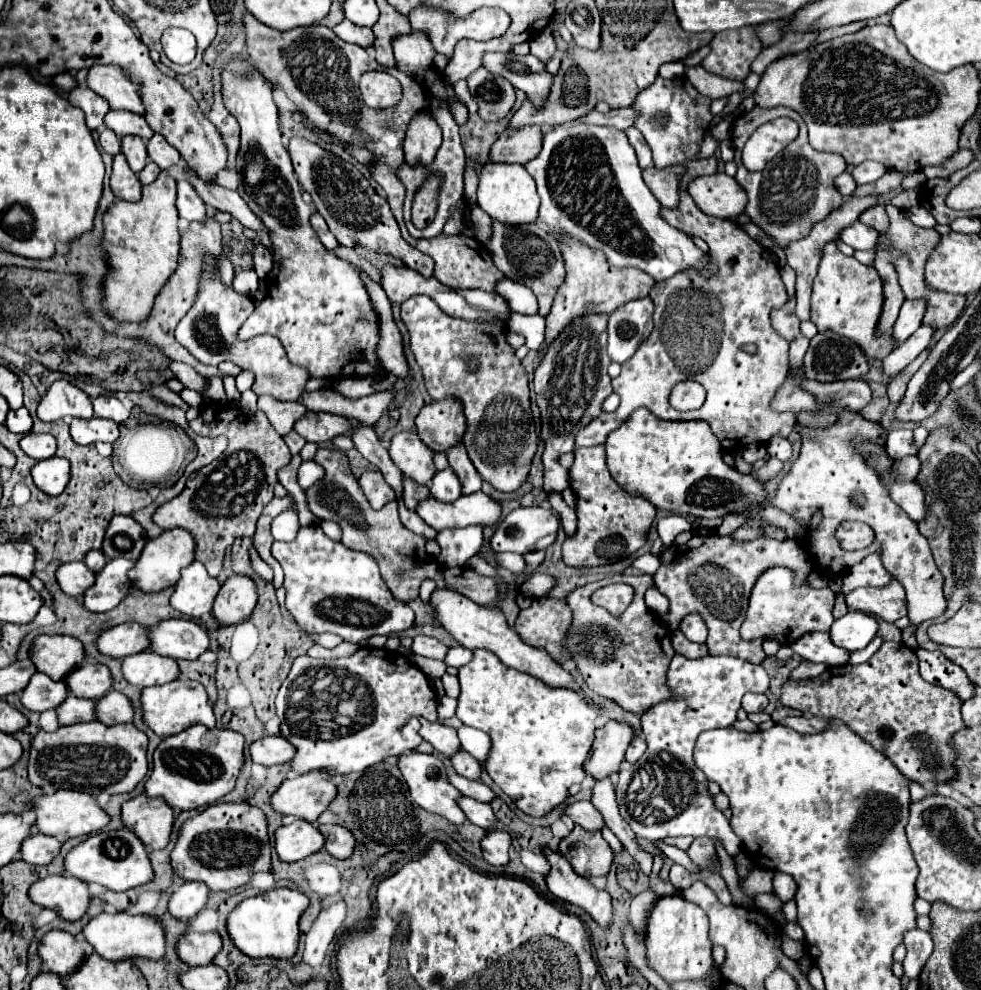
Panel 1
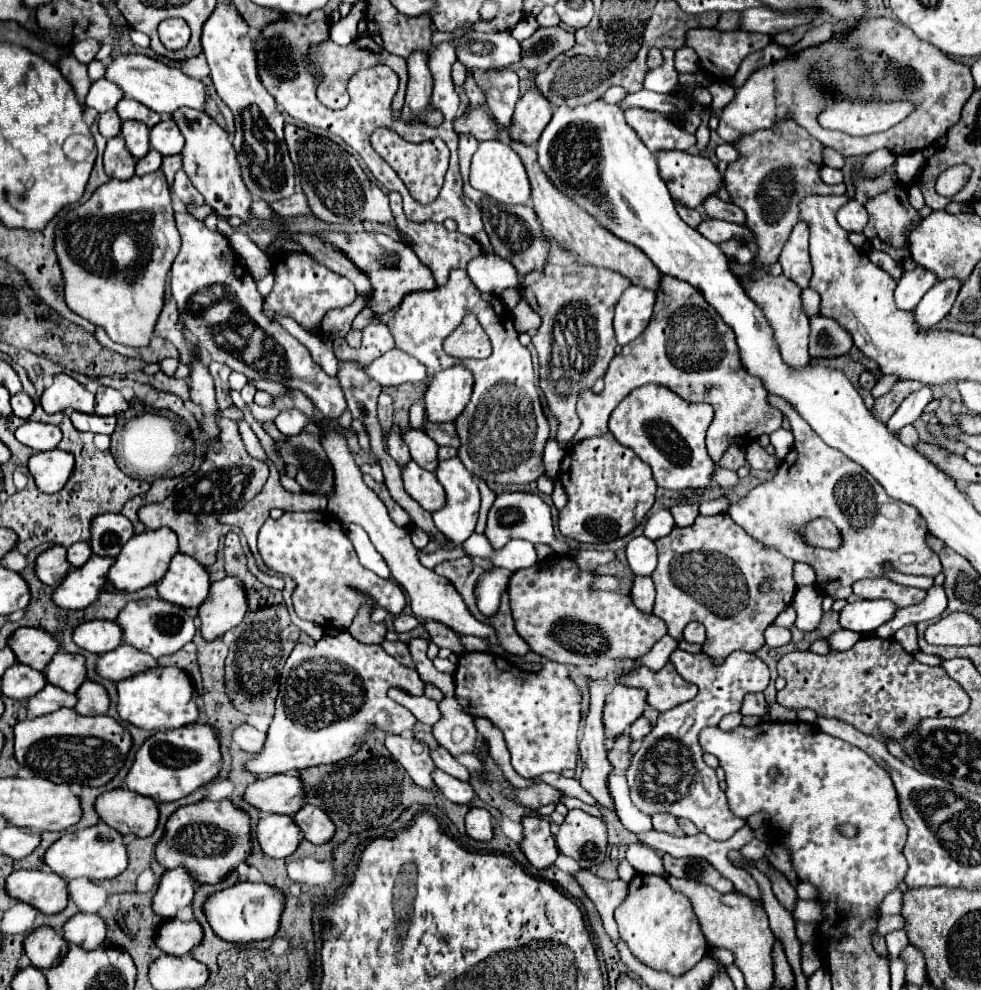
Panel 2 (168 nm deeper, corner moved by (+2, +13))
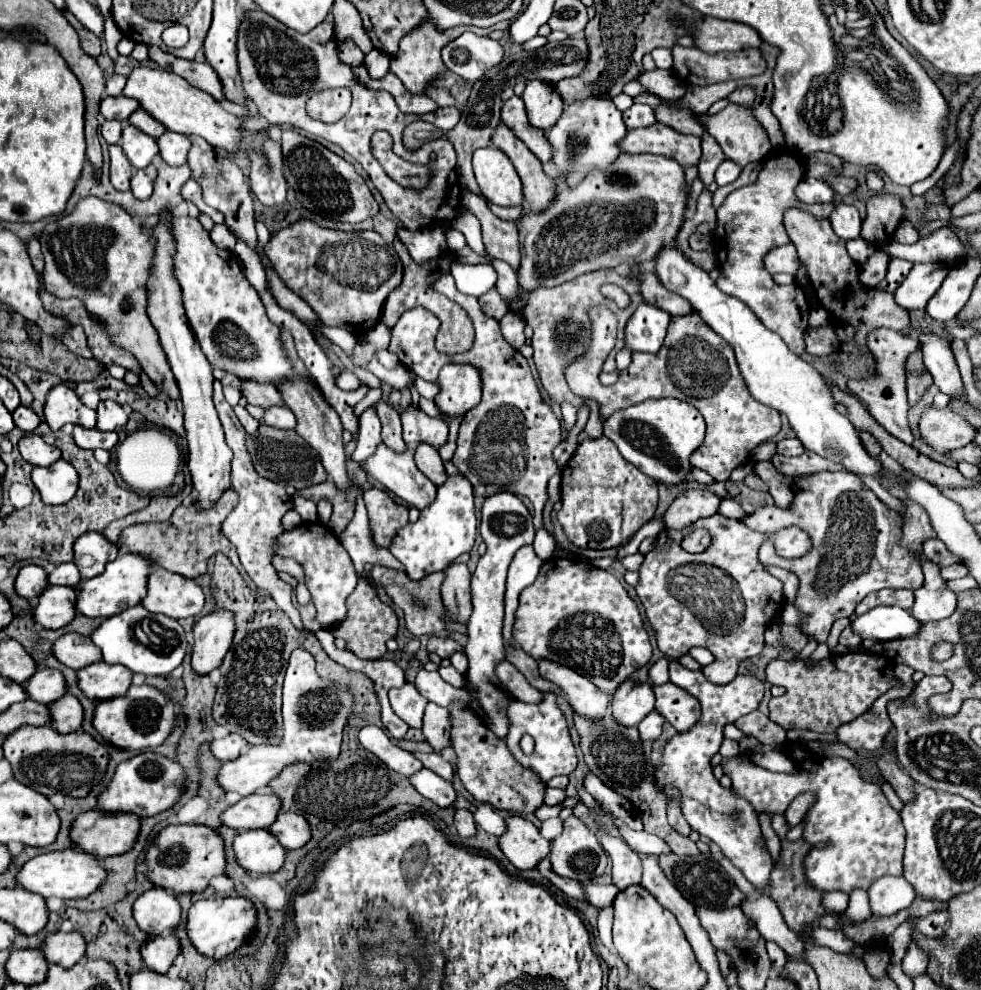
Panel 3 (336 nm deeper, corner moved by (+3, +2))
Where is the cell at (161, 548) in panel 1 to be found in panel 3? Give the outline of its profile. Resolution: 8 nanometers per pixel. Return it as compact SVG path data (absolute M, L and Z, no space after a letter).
M135 553L119 555L115 561L107 563L105 571L99 577L81 581L75 587L75 591L77 591L75 611L85 617L107 619L107 617L113 617L115 613L121 613L127 607L139 605L147 593L147 577L149 577L151 569L153 569L153 563L143 555L135 555Z

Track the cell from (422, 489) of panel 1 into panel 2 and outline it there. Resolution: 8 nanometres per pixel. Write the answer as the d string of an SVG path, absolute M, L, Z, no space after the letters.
M392 426L388 438L386 438L386 444L388 444L388 454L396 460L396 464L400 468L404 468L412 458L410 458L410 452L408 452L408 446L402 442L400 438L400 428L398 426Z

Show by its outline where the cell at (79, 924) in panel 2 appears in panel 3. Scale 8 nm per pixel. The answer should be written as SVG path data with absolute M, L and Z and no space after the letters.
M53 933L45 939L41 947L47 963L57 963L63 967L75 965L85 957L85 939L81 933Z

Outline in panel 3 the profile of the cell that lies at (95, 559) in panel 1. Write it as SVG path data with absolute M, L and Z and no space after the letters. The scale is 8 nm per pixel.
M63 563L63 565L57 565L49 575L47 575L47 581L49 585L65 585L65 587L75 587L81 577L79 577L79 571L73 563Z

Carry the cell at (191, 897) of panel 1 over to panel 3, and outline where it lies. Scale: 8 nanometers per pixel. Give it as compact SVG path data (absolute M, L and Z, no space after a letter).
M153 887L133 903L133 917L147 935L163 935L173 931L181 919L181 907L173 893Z

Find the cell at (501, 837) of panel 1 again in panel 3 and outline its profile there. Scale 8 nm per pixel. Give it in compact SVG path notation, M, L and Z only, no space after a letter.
M457 809L455 817L453 817L453 825L457 829L457 833L461 837L473 837L475 835L475 821L473 821L473 813L467 809Z

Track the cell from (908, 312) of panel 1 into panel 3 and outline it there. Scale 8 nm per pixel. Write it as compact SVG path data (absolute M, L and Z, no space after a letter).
M915 263L905 281L895 291L895 301L903 309L925 309L927 301L937 293L947 277L947 265Z

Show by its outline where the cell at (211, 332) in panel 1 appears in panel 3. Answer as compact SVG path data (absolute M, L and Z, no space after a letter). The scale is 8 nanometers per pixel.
M177 217L173 235L177 241L175 277L183 289L185 315L211 367L269 383L291 377L293 367L281 347L279 327L269 321L263 301L245 279L235 253L213 245L209 233L193 217Z

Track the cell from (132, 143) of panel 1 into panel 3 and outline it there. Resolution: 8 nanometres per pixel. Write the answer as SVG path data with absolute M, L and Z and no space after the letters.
M127 125L121 135L121 147L131 161L135 169L147 167L159 153L157 141L153 137L147 137L143 131L135 129L133 125Z

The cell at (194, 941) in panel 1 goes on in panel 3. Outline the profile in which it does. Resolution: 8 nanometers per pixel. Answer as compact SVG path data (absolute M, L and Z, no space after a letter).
M173 933L147 937L141 945L143 965L155 973L167 973L175 957L179 955L179 941Z

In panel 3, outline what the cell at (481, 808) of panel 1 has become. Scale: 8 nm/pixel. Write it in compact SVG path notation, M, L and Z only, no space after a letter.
M421 769L419 773L409 777L411 785L427 799L431 799L439 807L451 807L457 793L451 785L451 781L443 781L437 773L431 773L429 769Z

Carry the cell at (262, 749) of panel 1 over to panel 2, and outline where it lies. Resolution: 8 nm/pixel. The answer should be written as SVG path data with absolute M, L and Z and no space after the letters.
M250 724L238 726L238 728L234 730L234 734L232 734L232 740L234 740L236 744L240 744L240 748L242 748L244 752L254 752L254 754L258 754L258 752L264 748L264 738L266 738L266 734L260 732L260 730L256 730L256 728L250 726Z

